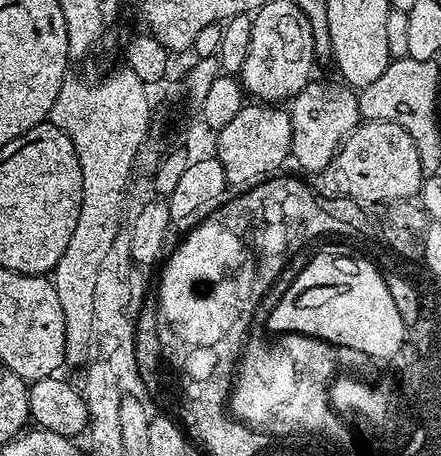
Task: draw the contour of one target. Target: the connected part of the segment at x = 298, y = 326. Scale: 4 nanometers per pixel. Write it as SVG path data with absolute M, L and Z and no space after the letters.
M320 253L309 256L308 266L290 283L290 291L282 295L278 307L274 307L272 313L267 314L268 325L276 335L296 333L307 337L315 337L318 340L328 341L334 345L353 348L370 357L392 357L404 348L406 340L406 328L394 301L387 291L383 281L381 270L371 265L364 257L343 257L340 253Z

